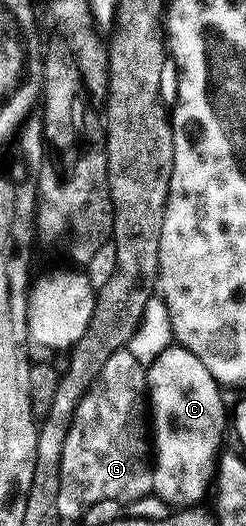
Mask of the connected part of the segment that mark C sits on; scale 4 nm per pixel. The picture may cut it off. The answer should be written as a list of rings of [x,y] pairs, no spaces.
[[[179,344],[170,345],[149,361],[146,386],[152,432],[156,437],[153,495],[171,506],[197,505],[205,498],[214,474],[214,444],[221,440],[226,428],[228,432],[228,406],[226,410],[222,401],[223,389],[208,366]]]

